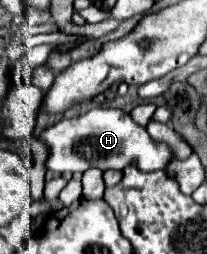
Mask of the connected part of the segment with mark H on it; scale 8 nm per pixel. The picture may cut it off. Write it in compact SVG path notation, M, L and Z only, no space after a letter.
M95 108L79 118L65 118L45 128L39 134L39 140L49 148L45 166L53 172L85 172L89 168L121 170L125 164L129 164L129 160L137 160L145 172L153 172L165 170L167 162L173 158L165 144L153 142L147 130L137 126L131 116L119 108Z

